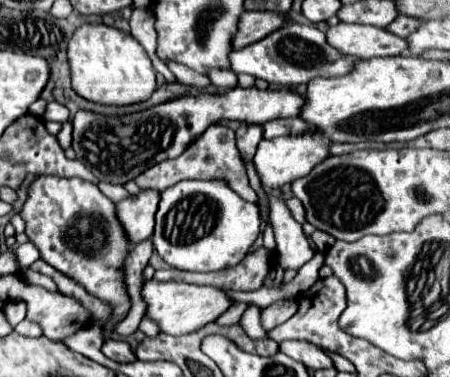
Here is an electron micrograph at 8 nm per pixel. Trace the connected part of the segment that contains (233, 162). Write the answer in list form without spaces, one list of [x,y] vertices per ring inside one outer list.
[[[212,124],[178,158],[170,158],[170,160],[164,160],[160,164],[148,168],[140,176],[136,176],[134,182],[140,188],[154,188],[154,190],[162,192],[168,186],[176,184],[176,182],[182,182],[182,180],[206,180],[206,178],[222,178],[222,180],[226,180],[230,184],[230,188],[236,194],[240,194],[248,202],[258,202],[258,196],[256,196],[256,192],[252,190],[252,186],[248,182],[244,160],[242,160],[238,148],[236,148],[234,130],[228,128],[228,126],[222,126],[222,124]]]

